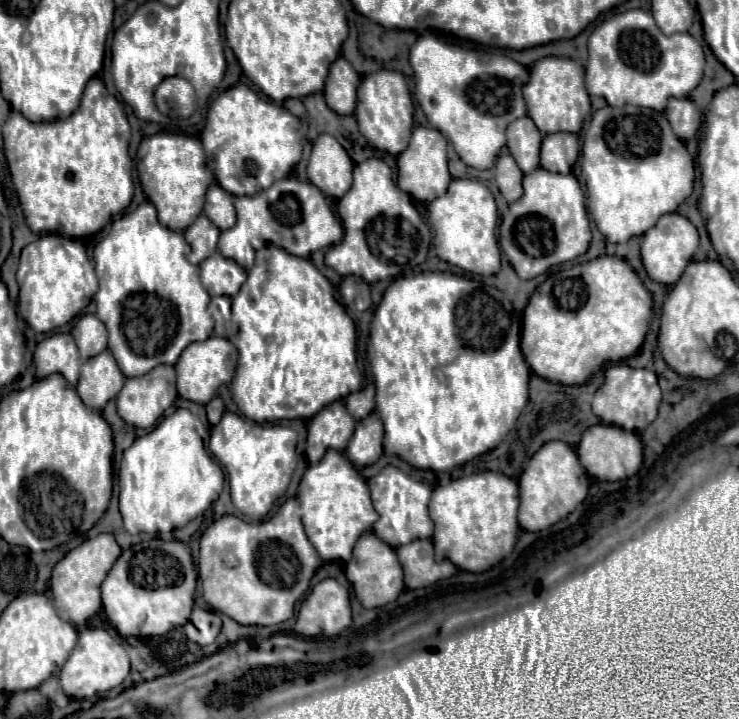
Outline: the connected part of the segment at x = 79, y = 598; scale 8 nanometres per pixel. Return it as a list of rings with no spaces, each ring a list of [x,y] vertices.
[[[99,534],[95,538],[85,540],[81,546],[71,550],[63,560],[57,562],[51,576],[51,592],[55,600],[55,608],[61,620],[71,622],[73,626],[85,626],[87,620],[99,612],[101,608],[101,594],[99,586],[103,578],[109,574],[111,566],[119,558],[121,548],[115,542],[113,534]]]

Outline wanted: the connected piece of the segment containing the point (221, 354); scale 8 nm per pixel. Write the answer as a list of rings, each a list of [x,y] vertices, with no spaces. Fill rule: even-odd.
[[[211,336],[203,342],[193,342],[191,346],[187,346],[187,350],[183,350],[175,364],[177,392],[181,398],[193,400],[197,404],[207,404],[215,396],[219,386],[231,382],[235,366],[237,366],[237,348],[227,338]]]

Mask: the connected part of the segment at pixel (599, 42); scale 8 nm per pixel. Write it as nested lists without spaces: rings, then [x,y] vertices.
[[[627,10],[611,16],[601,26],[593,30],[588,40],[588,62],[585,66],[585,84],[589,94],[601,96],[607,100],[609,106],[645,106],[663,112],[667,106],[667,100],[671,96],[683,98],[687,92],[691,92],[703,78],[703,66],[705,56],[703,48],[691,34],[673,34],[665,36],[651,18],[651,12],[645,10]]]

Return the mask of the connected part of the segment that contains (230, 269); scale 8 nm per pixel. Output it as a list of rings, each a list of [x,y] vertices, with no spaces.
[[[219,252],[199,264],[201,268],[201,282],[211,296],[235,296],[245,282],[245,270],[235,262]]]

